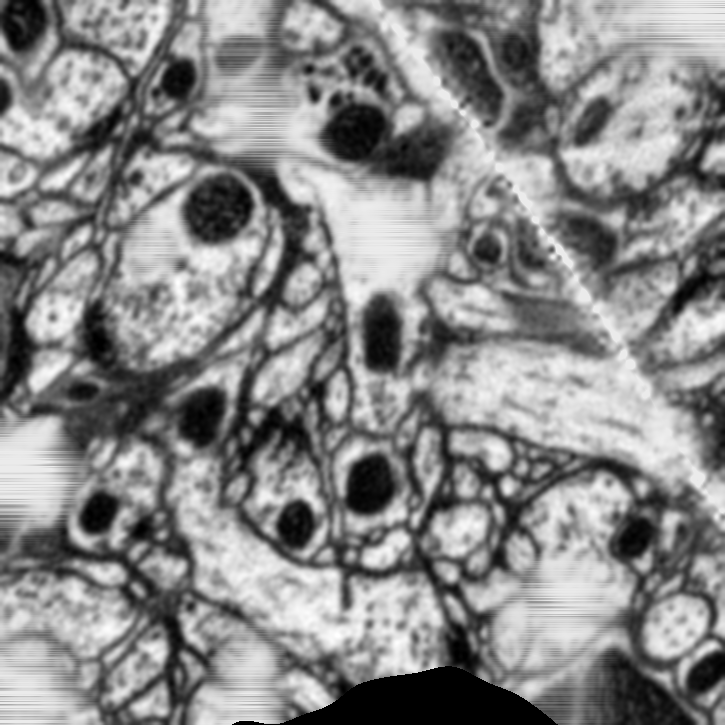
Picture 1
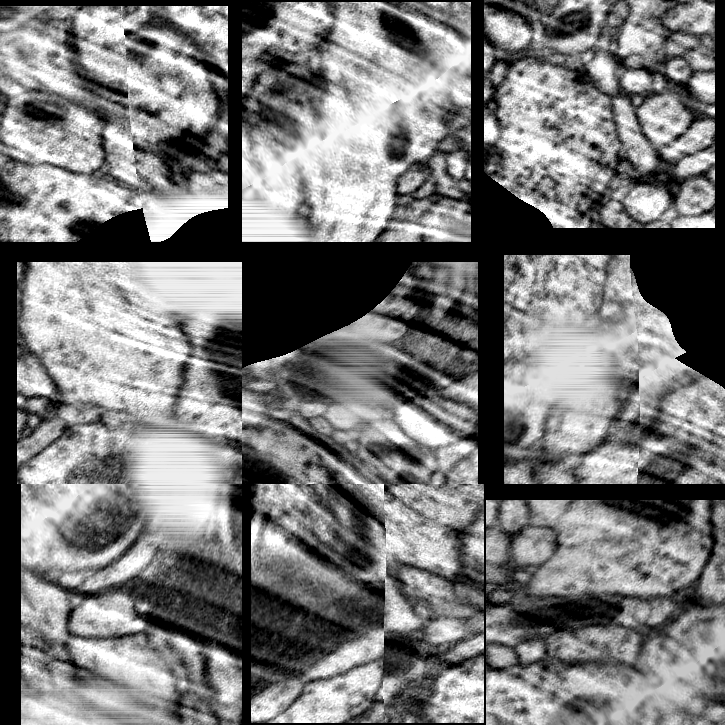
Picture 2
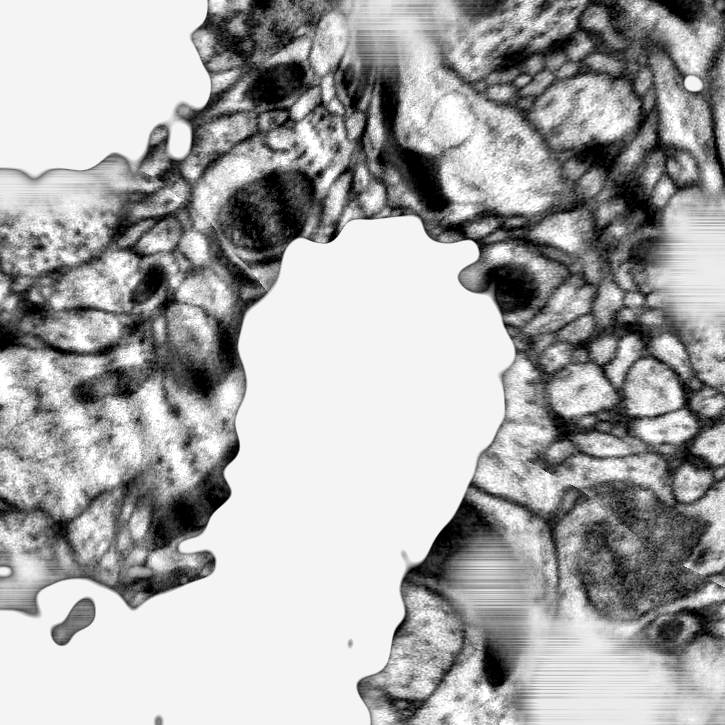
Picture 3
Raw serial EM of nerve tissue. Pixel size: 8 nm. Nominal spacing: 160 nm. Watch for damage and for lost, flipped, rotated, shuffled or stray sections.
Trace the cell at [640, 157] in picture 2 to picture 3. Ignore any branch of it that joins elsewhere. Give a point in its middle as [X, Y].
[667, 346]

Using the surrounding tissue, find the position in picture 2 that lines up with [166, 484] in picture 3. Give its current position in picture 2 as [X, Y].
[349, 573]

